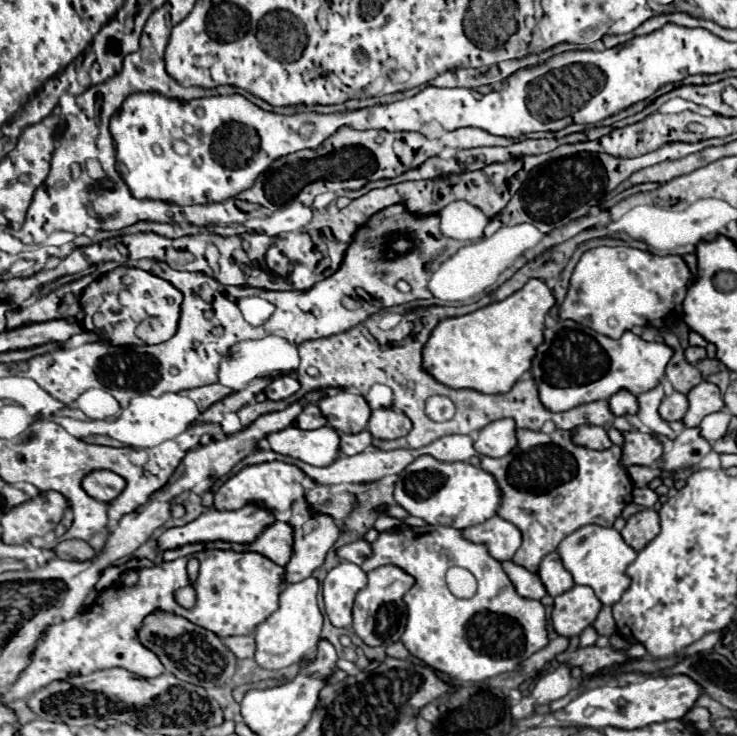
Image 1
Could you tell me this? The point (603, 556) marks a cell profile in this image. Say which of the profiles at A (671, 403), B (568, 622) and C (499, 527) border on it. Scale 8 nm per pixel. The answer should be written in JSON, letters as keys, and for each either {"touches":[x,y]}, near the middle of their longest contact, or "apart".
{"A":"apart","B":{"touches":[592,592]},"C":"apart"}

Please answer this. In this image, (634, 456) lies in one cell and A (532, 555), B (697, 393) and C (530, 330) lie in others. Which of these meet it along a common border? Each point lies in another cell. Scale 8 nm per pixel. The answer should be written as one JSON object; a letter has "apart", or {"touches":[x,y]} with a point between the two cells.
{"A":{"touches":[619,459]},"B":"apart","C":"apart"}

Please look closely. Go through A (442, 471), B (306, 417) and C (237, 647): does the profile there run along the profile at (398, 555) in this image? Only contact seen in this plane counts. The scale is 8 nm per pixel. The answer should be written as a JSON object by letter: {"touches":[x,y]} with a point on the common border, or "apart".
{"A":{"touches":[446,526]},"B":"apart","C":"apart"}

